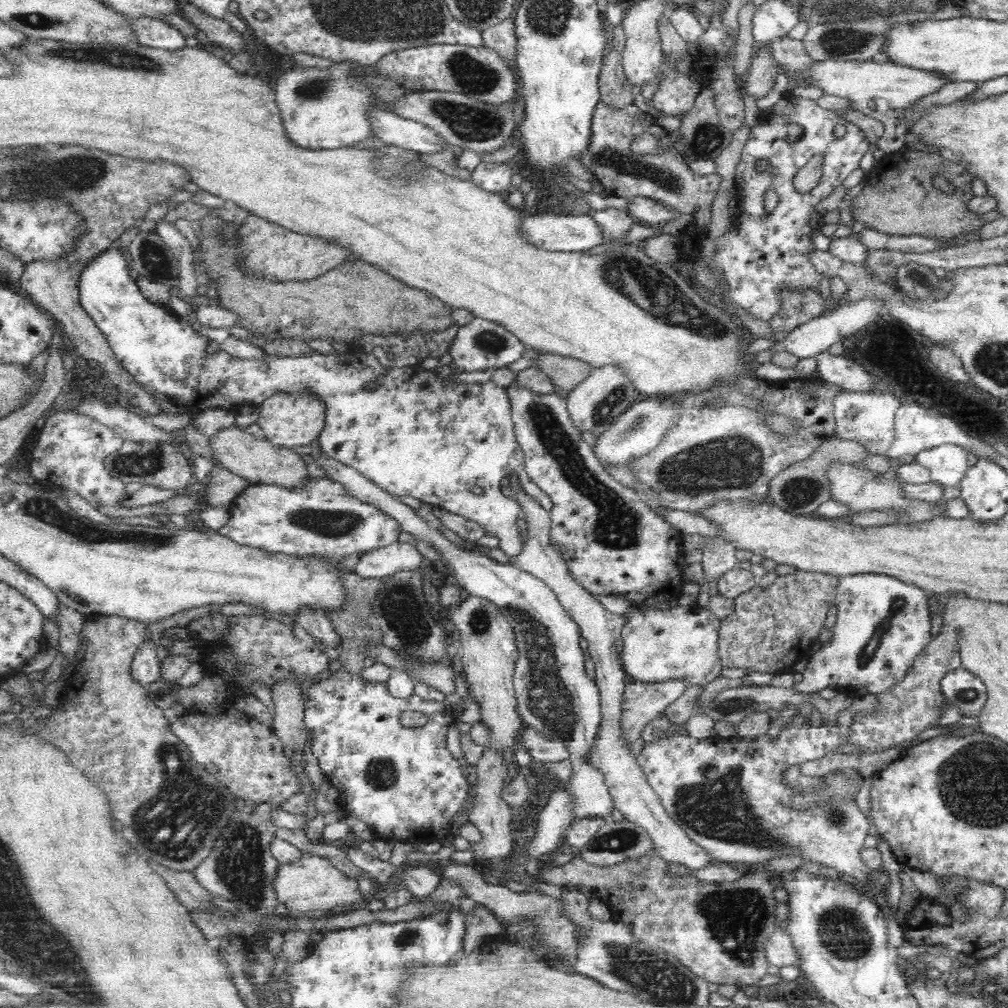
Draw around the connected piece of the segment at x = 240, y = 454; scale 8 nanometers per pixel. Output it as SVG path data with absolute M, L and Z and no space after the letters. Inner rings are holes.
M239 425L220 430L209 441L220 465L230 473L244 478L250 485L270 484L285 489L302 489L312 480L309 474L309 465L306 464L301 450L276 447L263 438L257 438L256 435L247 433Z

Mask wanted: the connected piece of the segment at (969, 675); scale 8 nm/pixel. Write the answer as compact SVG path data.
M960 666L956 670L947 672L941 678L941 691L946 696L949 705L958 708L962 715L977 716L986 702L986 685L974 673Z

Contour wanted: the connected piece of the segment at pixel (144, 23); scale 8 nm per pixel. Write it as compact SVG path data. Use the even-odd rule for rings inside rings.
M131 18L131 23L139 44L150 49L178 50L186 46L187 36L162 19Z

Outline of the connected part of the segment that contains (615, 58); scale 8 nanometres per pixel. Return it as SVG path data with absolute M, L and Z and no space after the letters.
M621 25L613 27L611 49L603 58L599 80L601 103L610 110L624 110L626 106L639 102L622 66L625 42L626 37Z

